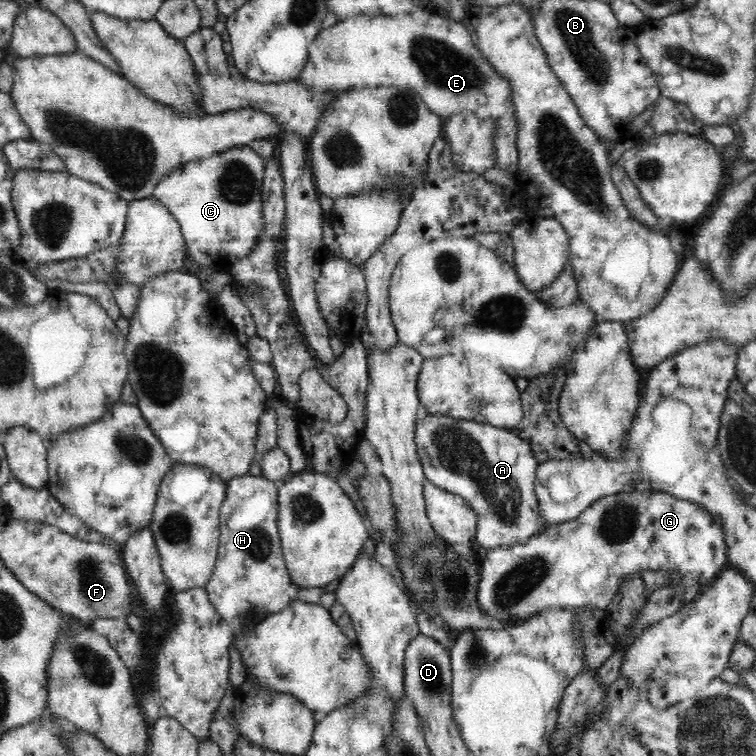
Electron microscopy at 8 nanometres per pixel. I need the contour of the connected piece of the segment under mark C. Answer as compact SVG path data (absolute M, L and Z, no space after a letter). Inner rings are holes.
M248 145L234 146L212 155L172 170L168 176L164 176L164 180L160 180L153 196L170 209L172 216L180 223L187 252L198 264L230 269L240 258L252 254L264 236L266 223L260 193L265 166L262 156Z

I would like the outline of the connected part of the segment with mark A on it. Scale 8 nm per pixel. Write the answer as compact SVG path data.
M427 412L424 418L417 418L415 440L425 477L433 485L439 486L442 490L460 496L474 509L477 516L476 540L480 548L484 548L484 550L494 550L500 548L500 546L512 546L514 544L528 542L528 539L541 533L540 530L544 528L545 520L544 517L540 517L540 511L538 511L539 501L537 500L535 491L535 478L537 468L540 464L534 456L529 442L524 441L516 431L505 430L488 424L476 424L476 422L472 422L471 420L456 419L450 415L444 415L442 412L440 412L440 414L430 414L430 412Z

